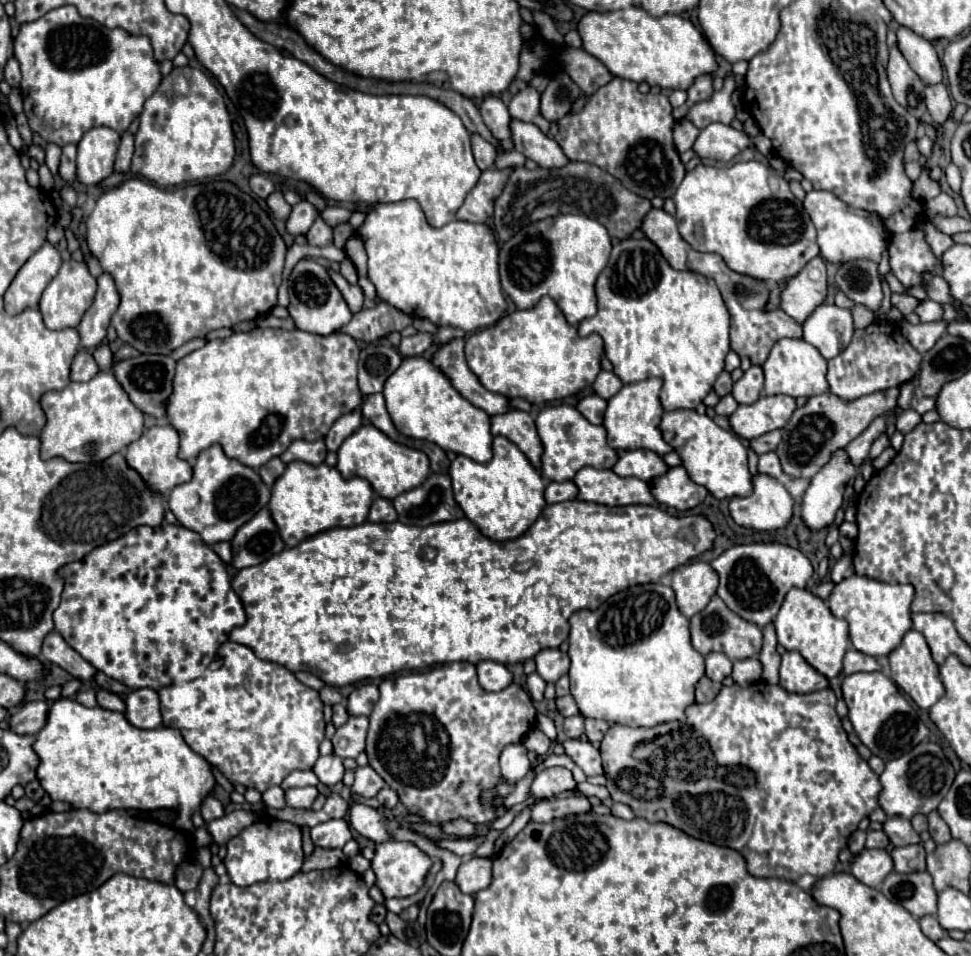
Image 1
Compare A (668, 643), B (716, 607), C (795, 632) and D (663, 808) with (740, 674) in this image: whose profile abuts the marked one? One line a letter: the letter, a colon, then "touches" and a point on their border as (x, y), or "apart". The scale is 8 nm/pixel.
A: apart
B: touches (745, 658)
C: apart
D: touches (747, 685)

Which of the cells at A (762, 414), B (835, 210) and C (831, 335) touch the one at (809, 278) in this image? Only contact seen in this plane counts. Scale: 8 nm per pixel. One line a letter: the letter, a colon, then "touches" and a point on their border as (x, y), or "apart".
A: apart
B: touches (823, 259)
C: touches (812, 311)

